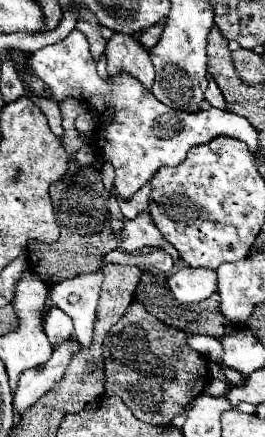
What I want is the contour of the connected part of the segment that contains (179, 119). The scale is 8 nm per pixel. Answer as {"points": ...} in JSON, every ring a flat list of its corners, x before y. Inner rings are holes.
{"points":[[73,30,65,38,65,46,57,42,29,54,25,70,29,70,29,74,37,76,49,88,49,100,57,104,71,96,87,102,95,96,101,96,105,108,113,108,111,120,95,132,93,144,97,154,101,154,103,160,111,162,115,168,115,190,119,202,127,202,161,166,175,166,185,160,185,154,191,146,205,144,217,136,237,138,247,144,247,118,243,116,219,108,201,110,197,114,173,110,159,102,151,90,125,72,101,78,97,74,97,62,89,52,89,42,79,30]]}

